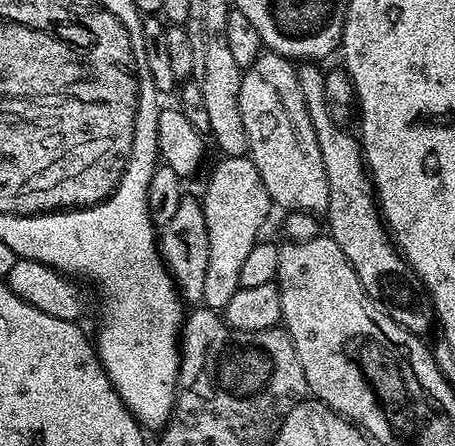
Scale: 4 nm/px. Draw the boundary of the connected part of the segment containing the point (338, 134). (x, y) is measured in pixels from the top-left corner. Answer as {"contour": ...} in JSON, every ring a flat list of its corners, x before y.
{"contour":[[303,62,298,65,301,98,305,98,305,110,313,130,317,134,317,146,321,149,321,162,325,162,325,178,329,182,329,206,325,219,329,234,341,246,345,258,353,266,361,286,398,324,416,334,432,331,433,320,431,301,427,289,423,287,411,265,403,258,403,253,395,247,391,233,380,213,375,198,375,186,371,182,366,164,363,163,363,149,356,137,342,132,335,125,336,117,327,107,325,98,325,78,327,72,318,63]]}

